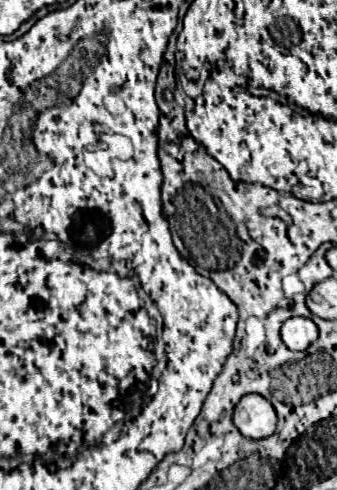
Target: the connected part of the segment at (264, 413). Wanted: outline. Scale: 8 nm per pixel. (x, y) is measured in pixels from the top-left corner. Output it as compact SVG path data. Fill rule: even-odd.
M247 394L235 408L233 422L245 438L263 440L275 432L275 408L259 394Z

